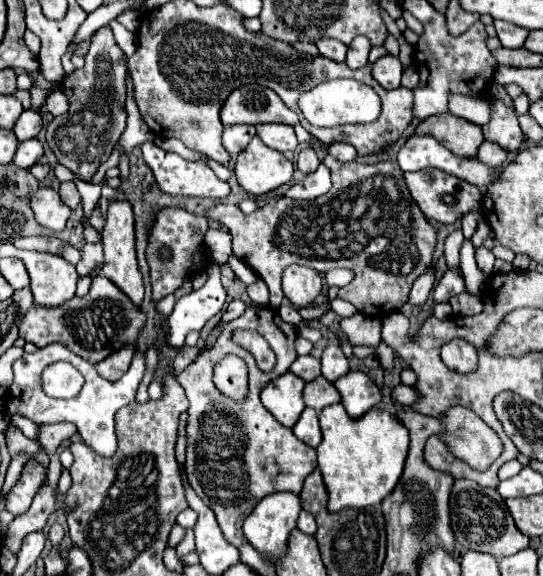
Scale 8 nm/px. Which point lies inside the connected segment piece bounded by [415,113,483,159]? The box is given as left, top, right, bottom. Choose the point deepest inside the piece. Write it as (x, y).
(462, 138)

